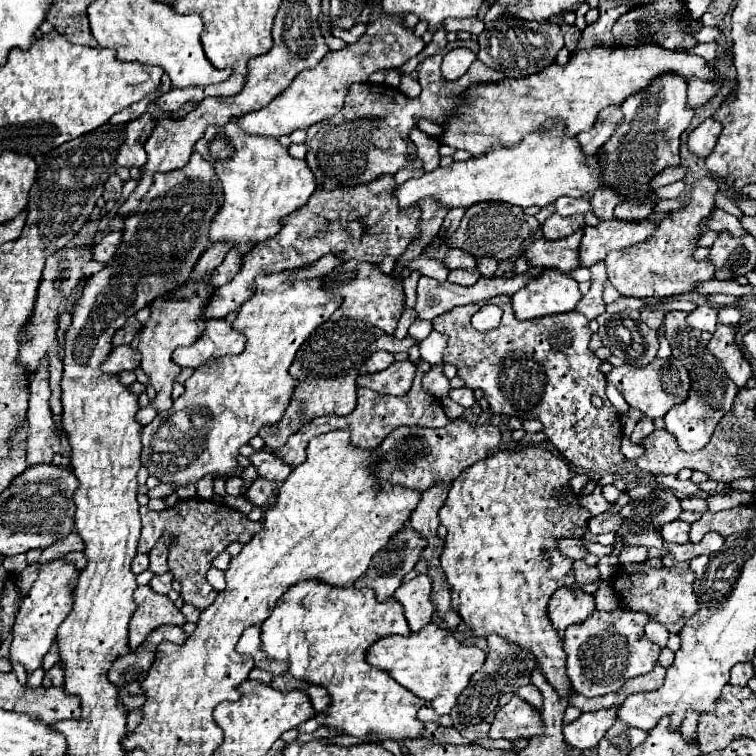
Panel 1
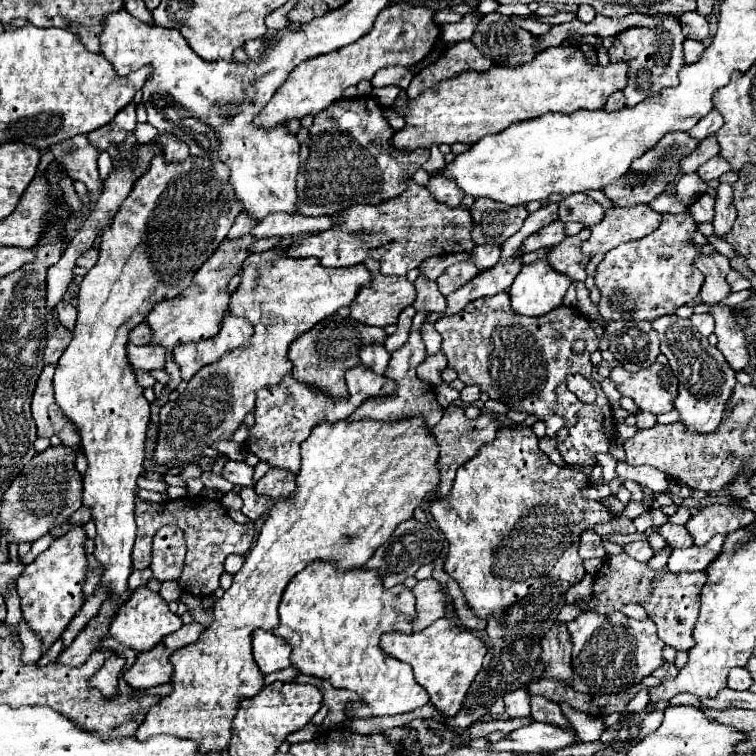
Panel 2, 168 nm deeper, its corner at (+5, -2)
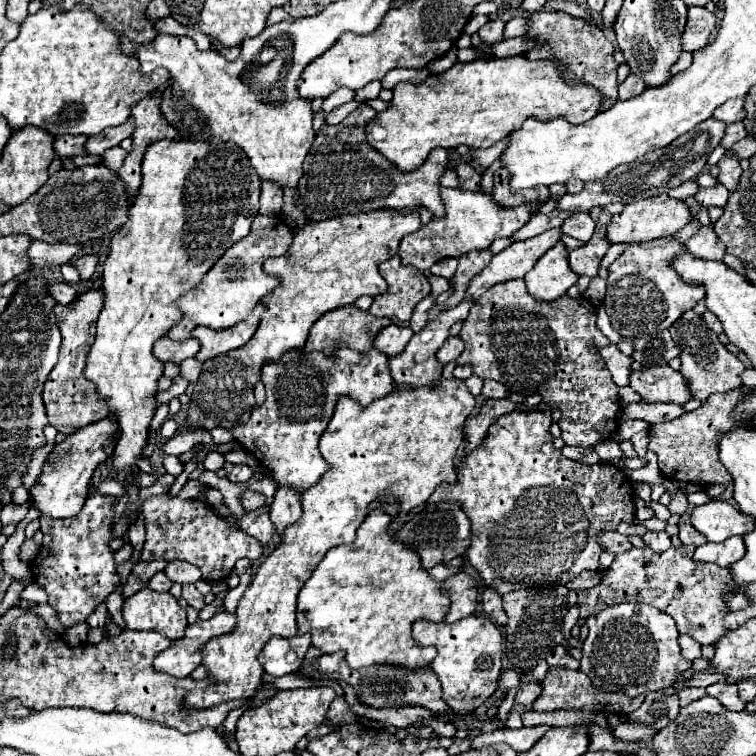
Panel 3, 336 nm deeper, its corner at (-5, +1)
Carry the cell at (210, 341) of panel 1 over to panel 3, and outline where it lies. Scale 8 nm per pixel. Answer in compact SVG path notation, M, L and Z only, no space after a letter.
M263 304L255 306L255 310L243 322L237 322L235 326L231 326L227 330L211 330L207 326L197 326L193 330L193 336L199 338L201 350L195 358L199 362L205 362L213 356L225 354L229 350L235 350L235 348L241 348L243 344L247 344L259 326L263 310L265 310Z

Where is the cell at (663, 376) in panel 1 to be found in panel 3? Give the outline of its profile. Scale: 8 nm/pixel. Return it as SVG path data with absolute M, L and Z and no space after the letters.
M667 364L633 372L629 386L643 394L645 402L685 404L691 400L687 378Z

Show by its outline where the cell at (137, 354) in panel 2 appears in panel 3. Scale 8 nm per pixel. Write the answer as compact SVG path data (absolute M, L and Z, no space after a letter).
M167 336L159 338L155 342L153 354L161 360L161 362L183 362L185 358L193 358L199 352L201 344L197 338L187 338L187 340L171 340Z

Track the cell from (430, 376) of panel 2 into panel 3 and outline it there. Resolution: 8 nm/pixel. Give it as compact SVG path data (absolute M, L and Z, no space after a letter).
M449 336L445 340L445 344L439 348L437 358L439 358L441 364L445 364L445 362L451 362L451 360L457 360L461 352L463 352L463 340L459 336Z

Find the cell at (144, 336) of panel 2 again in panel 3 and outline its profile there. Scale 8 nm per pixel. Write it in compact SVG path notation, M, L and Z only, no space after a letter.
M183 318L177 326L171 328L171 334L167 334L169 338L175 338L175 340L181 340L181 338L189 338L191 332L195 328L195 322L191 322L189 318Z

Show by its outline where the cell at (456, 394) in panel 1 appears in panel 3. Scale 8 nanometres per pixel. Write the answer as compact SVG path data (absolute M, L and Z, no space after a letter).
M485 380L481 394L483 394L485 398L507 398L507 396L509 396L509 390L507 390L503 384L499 384L499 382Z

